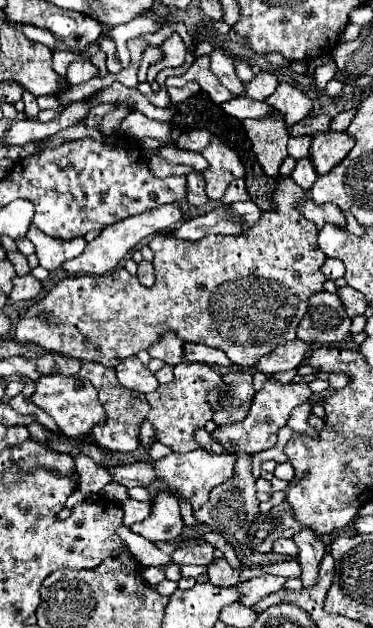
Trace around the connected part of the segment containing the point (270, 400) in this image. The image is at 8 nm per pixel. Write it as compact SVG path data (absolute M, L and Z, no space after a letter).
M267 380L263 390L255 394L249 414L245 416L243 422L235 422L235 424L227 424L227 426L217 426L211 432L211 438L221 444L227 452L245 452L245 454L257 454L261 450L273 448L277 442L277 432L281 426L287 424L287 418L291 414L291 410L297 406L299 402L307 402L311 398L311 390L307 386L307 382L291 382L291 384L277 384L275 380Z

